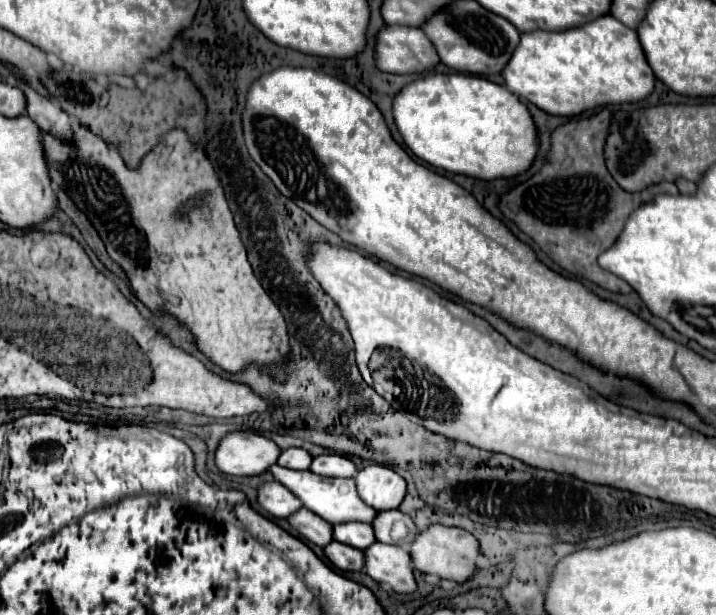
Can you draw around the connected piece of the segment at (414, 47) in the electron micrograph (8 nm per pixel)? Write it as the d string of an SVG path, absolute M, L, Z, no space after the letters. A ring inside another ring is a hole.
M392 25L380 33L376 65L380 71L412 75L434 69L440 63L436 47L422 29Z

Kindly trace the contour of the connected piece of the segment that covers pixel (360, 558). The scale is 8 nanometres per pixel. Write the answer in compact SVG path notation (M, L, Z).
M334 541L332 545L324 547L326 557L340 569L340 571L362 571L364 567L364 551Z

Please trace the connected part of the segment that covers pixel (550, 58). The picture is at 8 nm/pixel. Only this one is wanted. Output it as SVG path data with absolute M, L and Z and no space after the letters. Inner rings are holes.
M612 15L560 33L522 33L520 47L516 47L502 75L512 93L560 117L580 115L610 103L638 103L646 99L656 85L656 75L646 61L638 33Z

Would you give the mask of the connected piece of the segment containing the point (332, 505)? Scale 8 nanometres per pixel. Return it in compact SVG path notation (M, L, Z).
M274 465L274 467L270 469L270 473L274 475L276 481L280 481L280 483L286 485L288 489L292 489L292 493L302 499L302 503L304 503L306 509L310 509L312 513L320 515L322 519L326 519L326 521L332 523L332 525L348 523L348 521L372 523L372 519L378 515L376 509L364 505L364 501L358 497L354 479L332 479L332 477L316 475L316 473L312 473L312 471L284 469L284 467L280 467L280 465Z

